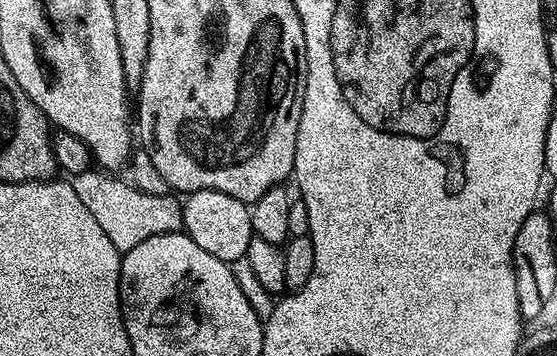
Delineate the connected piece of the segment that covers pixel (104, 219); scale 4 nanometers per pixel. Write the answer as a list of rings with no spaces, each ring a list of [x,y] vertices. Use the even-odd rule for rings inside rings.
[[[90,168],[72,175],[75,196],[83,203],[83,208],[91,212],[91,216],[103,228],[110,238],[111,244],[122,252],[135,248],[135,244],[143,244],[143,240],[151,240],[151,236],[178,233],[183,227],[182,203],[176,202],[172,193],[165,195],[148,195],[137,189],[128,181],[120,182],[117,176]]]

